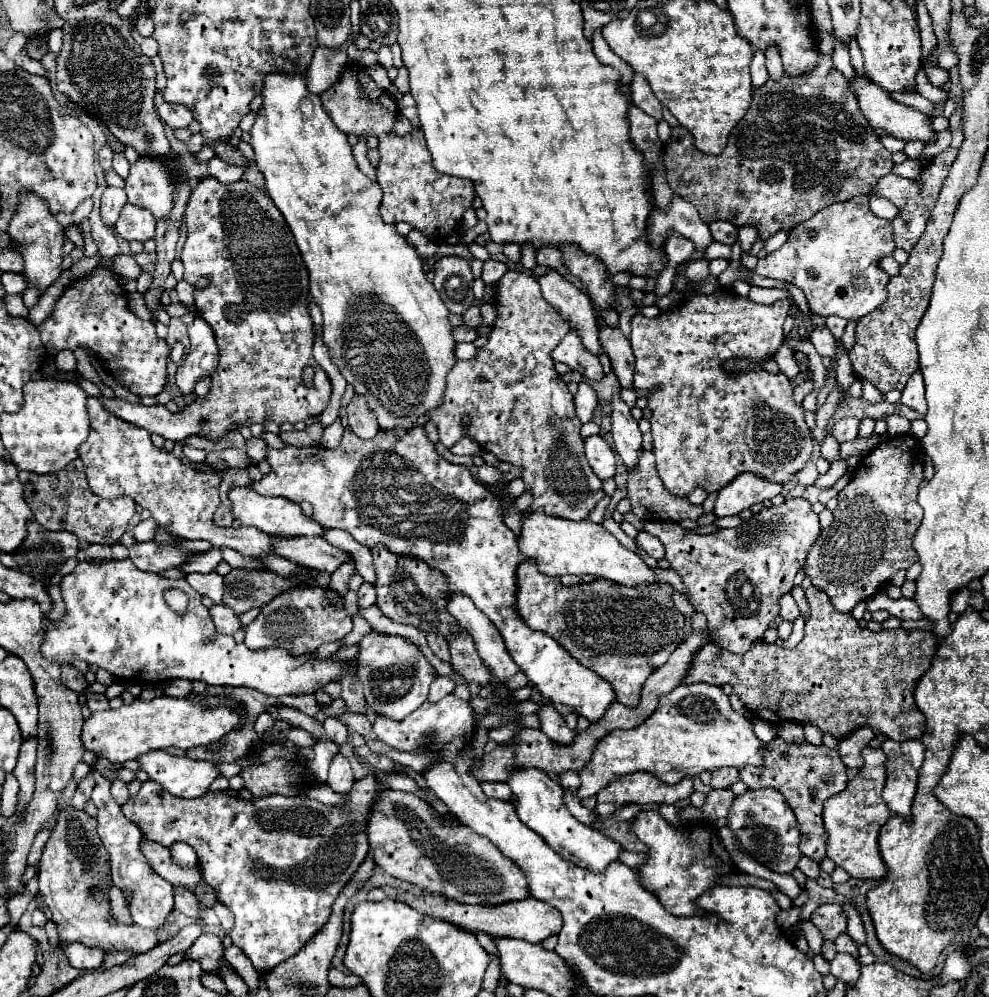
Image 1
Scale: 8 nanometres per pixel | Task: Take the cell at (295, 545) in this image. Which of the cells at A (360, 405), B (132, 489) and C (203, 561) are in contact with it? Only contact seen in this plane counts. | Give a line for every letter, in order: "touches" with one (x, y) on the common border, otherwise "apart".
A: apart
B: touches (272, 547)
C: apart

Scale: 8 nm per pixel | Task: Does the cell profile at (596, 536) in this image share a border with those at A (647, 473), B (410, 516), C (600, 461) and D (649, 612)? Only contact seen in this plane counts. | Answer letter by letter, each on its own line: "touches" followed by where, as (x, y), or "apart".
A: apart
B: touches (519, 549)
C: apart
D: touches (623, 583)

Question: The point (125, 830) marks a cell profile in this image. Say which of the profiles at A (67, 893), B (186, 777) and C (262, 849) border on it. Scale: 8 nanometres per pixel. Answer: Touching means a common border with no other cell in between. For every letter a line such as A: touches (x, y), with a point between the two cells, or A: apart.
A: touches (105, 849)
B: apart
C: touches (131, 821)

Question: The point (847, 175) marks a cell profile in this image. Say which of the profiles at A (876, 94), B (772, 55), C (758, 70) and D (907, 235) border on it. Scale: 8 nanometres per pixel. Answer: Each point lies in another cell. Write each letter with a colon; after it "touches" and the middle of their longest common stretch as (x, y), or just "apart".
A: touches (860, 110)
B: touches (774, 78)
C: touches (761, 85)
D: touches (878, 181)

